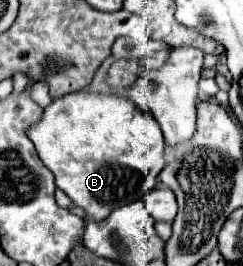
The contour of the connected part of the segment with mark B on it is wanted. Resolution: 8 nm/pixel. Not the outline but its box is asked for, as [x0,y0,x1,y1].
[28,88,164,220]

